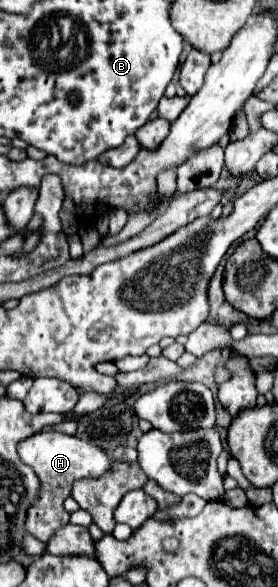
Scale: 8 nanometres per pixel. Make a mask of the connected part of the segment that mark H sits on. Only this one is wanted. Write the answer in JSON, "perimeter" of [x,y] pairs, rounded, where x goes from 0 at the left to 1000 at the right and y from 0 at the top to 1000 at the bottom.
{"perimeter":[[[158,733],[108,743],[65,760],[65,773],[86,790],[122,797],[122,804],[151,821],[144,852],[129,852],[129,859],[101,869],[101,889],[94,889],[101,906],[151,923],[173,923],[201,910],[201,903],[245,893],[252,876],[230,869],[230,852],[252,845],[259,825],[288,814],[360,814],[403,794],[388,773],[367,763],[201,733]]]}

